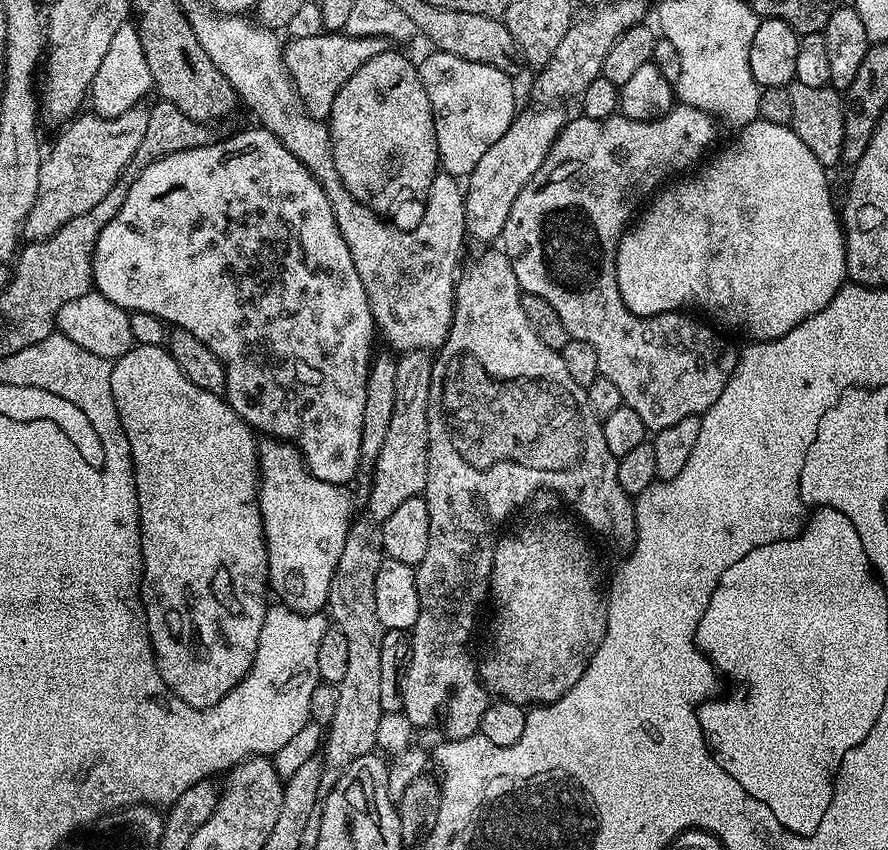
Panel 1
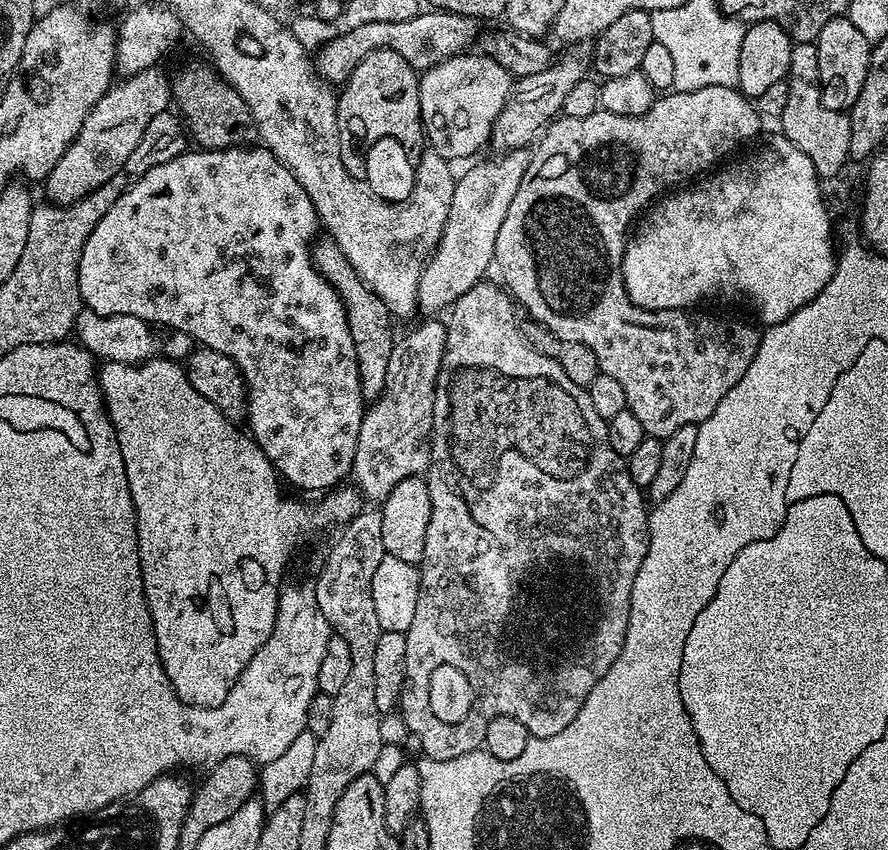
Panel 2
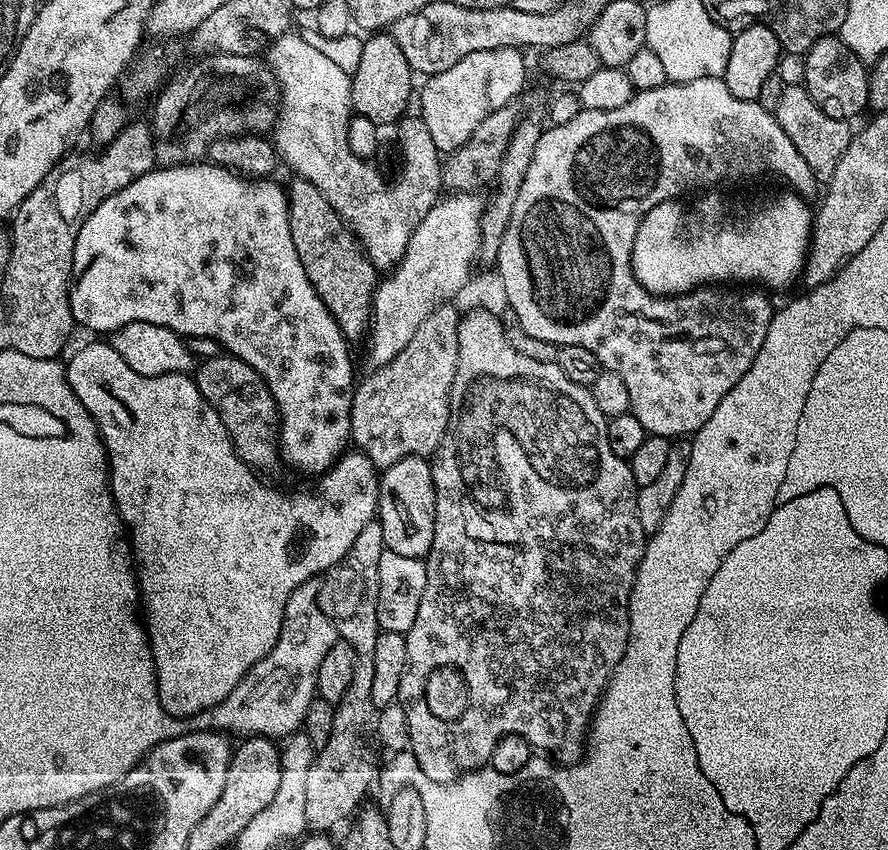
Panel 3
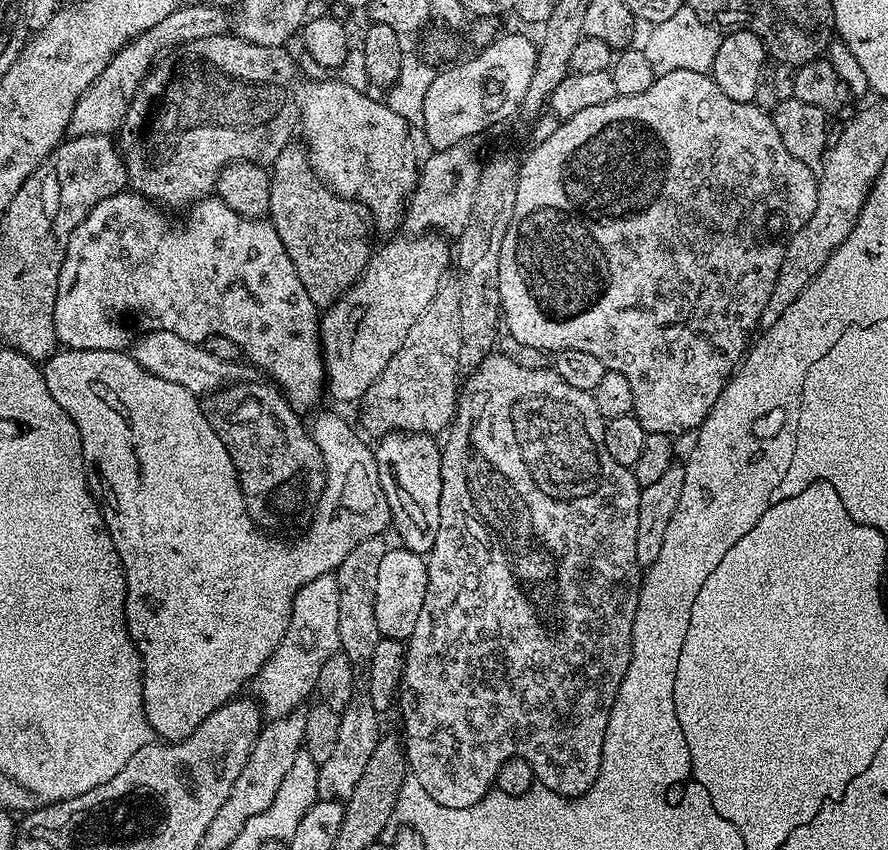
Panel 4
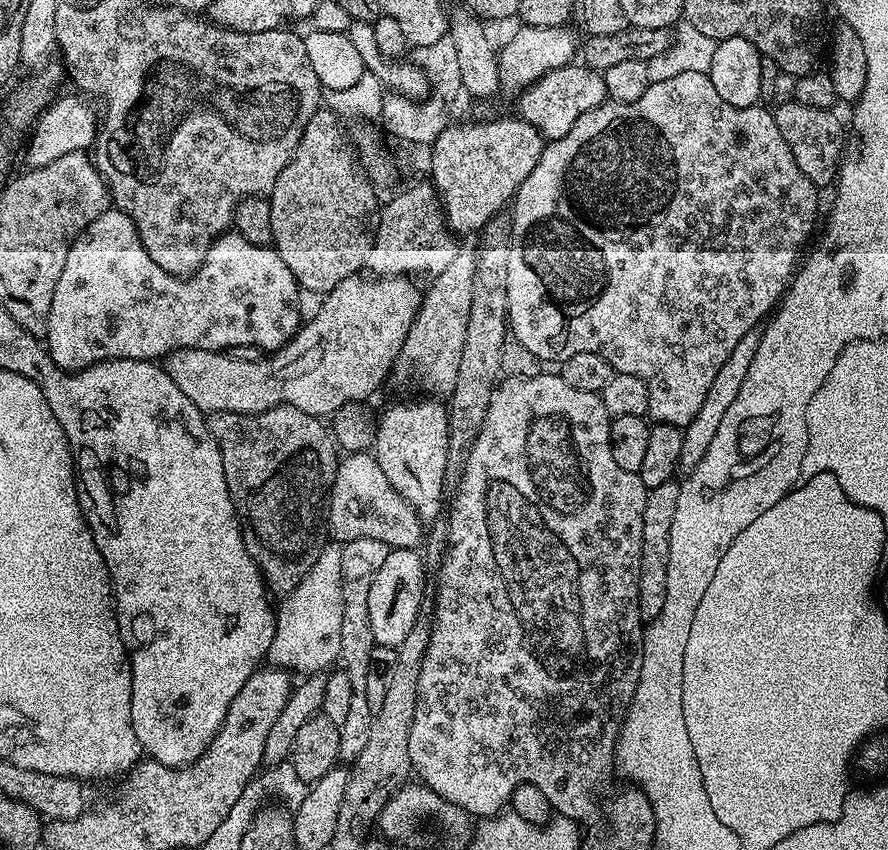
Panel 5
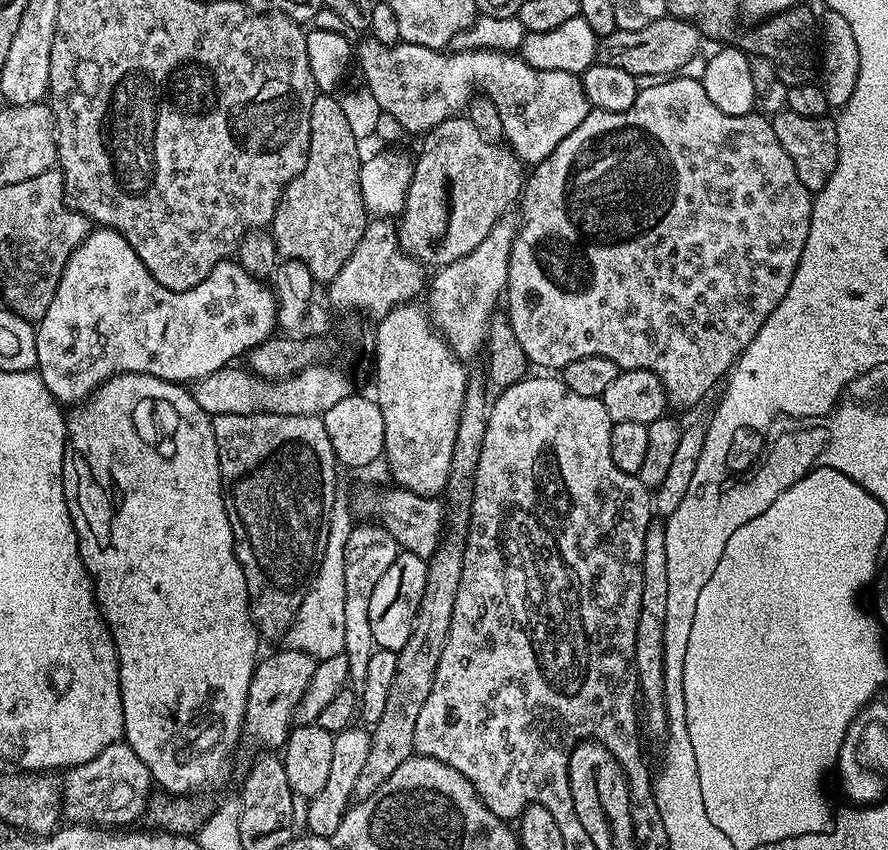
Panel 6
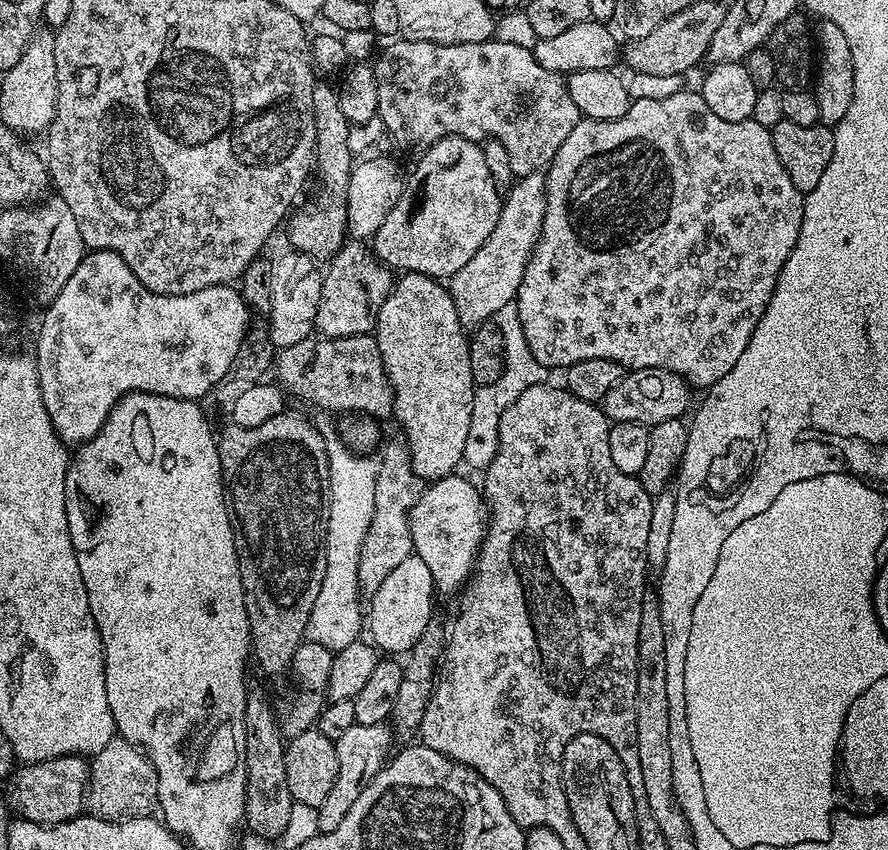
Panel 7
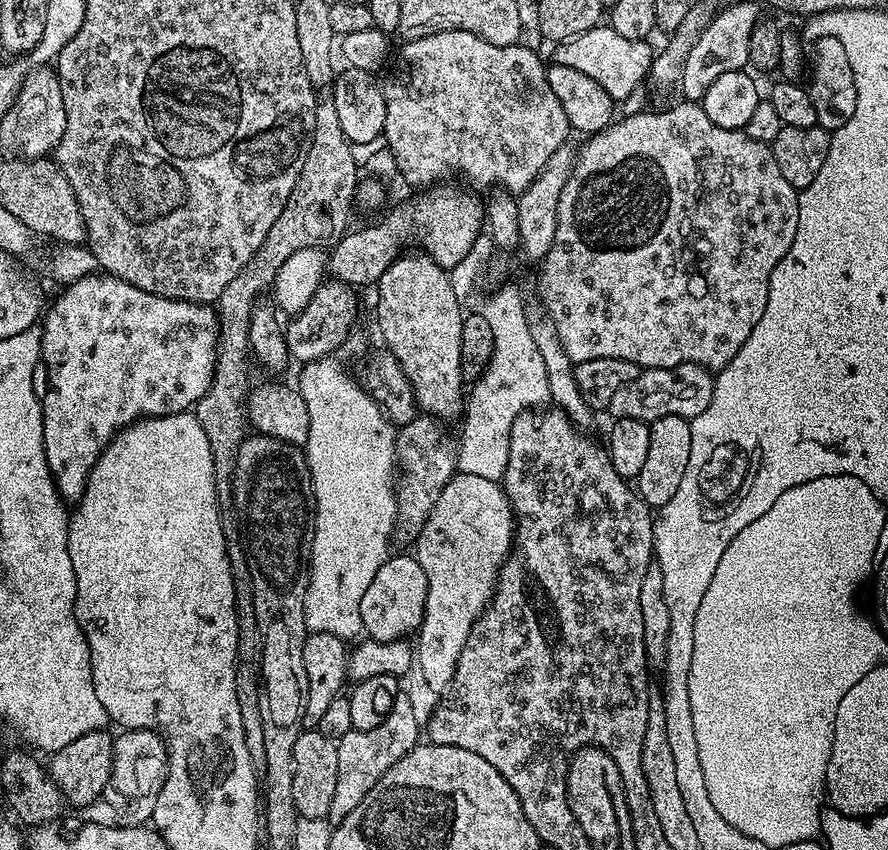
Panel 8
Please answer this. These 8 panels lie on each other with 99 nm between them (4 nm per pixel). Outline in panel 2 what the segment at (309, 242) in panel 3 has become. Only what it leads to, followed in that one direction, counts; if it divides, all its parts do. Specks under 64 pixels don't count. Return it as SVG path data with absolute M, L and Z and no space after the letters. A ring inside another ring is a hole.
M320 238L315 241L312 249L312 263L326 278L326 282L330 282L330 286L344 303L350 336L354 338L354 354L358 362L360 389L365 401L374 401L382 394L386 386L386 370L390 370L390 354L397 341L397 337L392 336L394 317L388 311L386 302L382 302L382 298L378 298L374 290L370 290L370 286L362 282L362 278L358 278L346 254L342 254L342 250L330 238Z

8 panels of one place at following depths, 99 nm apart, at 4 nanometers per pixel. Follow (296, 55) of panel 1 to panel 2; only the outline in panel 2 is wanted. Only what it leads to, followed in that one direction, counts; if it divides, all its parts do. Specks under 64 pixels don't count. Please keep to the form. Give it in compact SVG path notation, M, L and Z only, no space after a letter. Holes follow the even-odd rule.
M439 10L421 11L419 16L406 22L365 22L362 26L341 31L332 41L322 45L314 56L314 71L329 85L342 86L350 78L350 74L354 74L366 54L389 48L394 50L394 54L402 54L410 67L423 74L452 56L467 53L471 49L468 47L476 40L476 24L478 20L475 16Z

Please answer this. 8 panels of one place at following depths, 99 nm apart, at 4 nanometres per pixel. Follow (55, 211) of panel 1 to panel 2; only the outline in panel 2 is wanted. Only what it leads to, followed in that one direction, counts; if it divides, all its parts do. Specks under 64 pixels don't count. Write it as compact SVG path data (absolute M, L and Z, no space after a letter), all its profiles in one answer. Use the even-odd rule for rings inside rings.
M160 66L144 69L133 76L123 77L86 114L82 130L70 142L66 154L58 158L46 181L47 199L57 206L67 206L98 190L114 174L124 171L126 158L134 154L134 146L142 142L146 126L157 114L169 111L172 99L172 80Z

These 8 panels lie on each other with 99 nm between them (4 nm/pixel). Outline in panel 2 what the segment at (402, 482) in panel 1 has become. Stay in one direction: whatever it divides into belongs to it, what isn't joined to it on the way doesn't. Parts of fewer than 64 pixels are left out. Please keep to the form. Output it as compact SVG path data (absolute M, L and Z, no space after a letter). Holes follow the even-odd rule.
M428 318L425 324L417 326L413 332L408 332L397 339L394 350L390 354L390 370L386 370L386 386L382 394L367 405L362 426L358 430L358 446L354 450L354 462L351 475L361 497L365 501L383 502L402 482L411 476L427 473L428 459L432 456L432 419L434 418L434 394L438 370L442 366L442 358L446 350L447 327L440 324L439 319Z

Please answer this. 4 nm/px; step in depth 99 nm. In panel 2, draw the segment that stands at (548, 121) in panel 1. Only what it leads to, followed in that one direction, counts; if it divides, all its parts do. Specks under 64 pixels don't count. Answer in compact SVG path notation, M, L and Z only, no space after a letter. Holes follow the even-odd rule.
M515 148L492 159L496 160L484 160L459 173L444 233L436 243L435 252L424 265L420 279L418 308L421 313L440 314L436 312L443 308L444 311L451 309L456 300L466 294L466 290L487 277L484 275L488 267L493 267L498 230L502 230L502 221L506 218L506 210L510 210L510 202L514 202L514 194L518 194L518 186L522 186L530 152L528 148Z

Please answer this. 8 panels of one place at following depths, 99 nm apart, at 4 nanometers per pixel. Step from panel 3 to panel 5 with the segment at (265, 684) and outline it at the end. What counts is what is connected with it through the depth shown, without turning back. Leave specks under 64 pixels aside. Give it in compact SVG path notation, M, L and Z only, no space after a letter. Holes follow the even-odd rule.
M326 546L318 554L318 562L310 566L310 574L306 574L306 578L302 578L302 582L298 582L298 586L281 599L284 601L275 609L274 642L270 642L266 657L269 665L293 673L320 674L339 661L342 646L341 570L340 548Z

